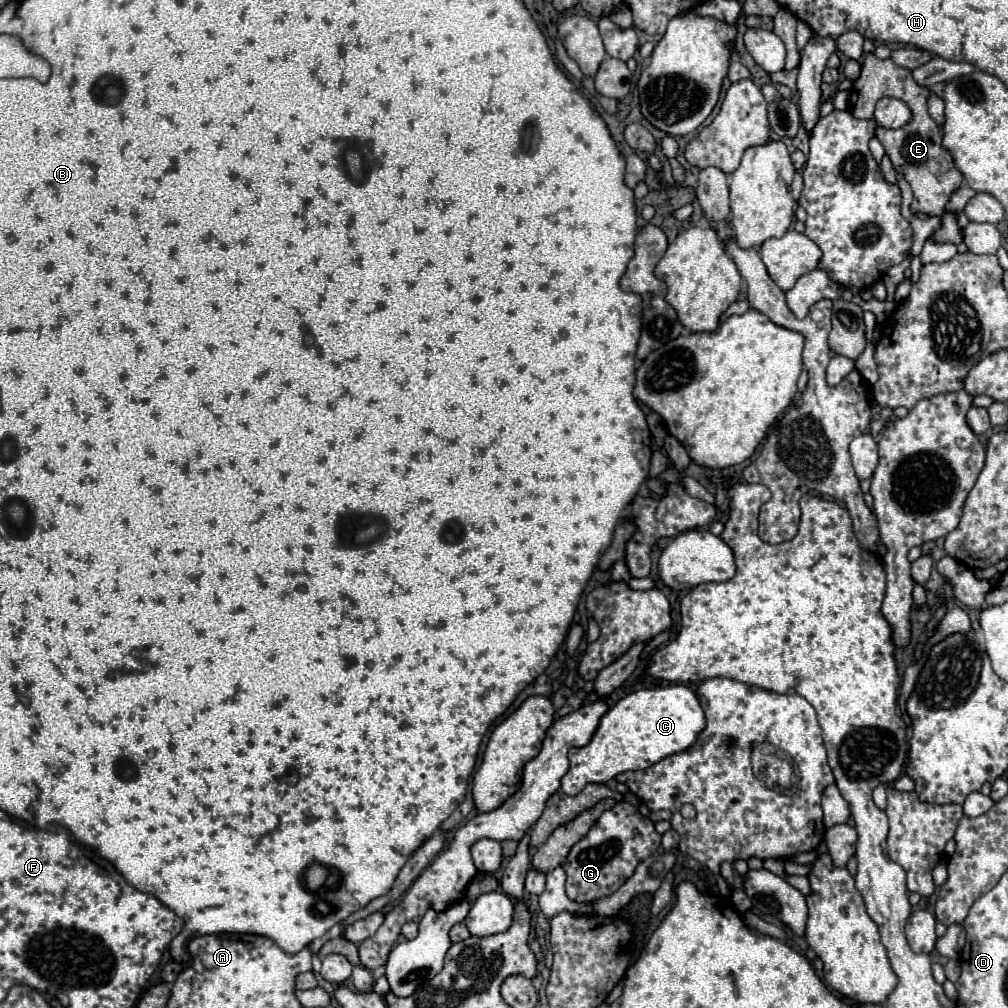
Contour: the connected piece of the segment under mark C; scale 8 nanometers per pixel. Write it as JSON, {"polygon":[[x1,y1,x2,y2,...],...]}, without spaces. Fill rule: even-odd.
{"polygon":[[666,685,633,691,627,697,619,699,601,717,597,731,593,733,591,741,585,747,569,751,571,767,565,773,565,777,561,779,561,789,567,795,577,795,589,783,607,783,609,779,615,779,623,771,647,769,653,763,657,763,657,761,661,761,661,759,665,759,669,755,675,755,675,753,681,753,685,749,689,749,703,729,705,729,703,707,701,707,697,695,689,687,685,687,685,685]]}

